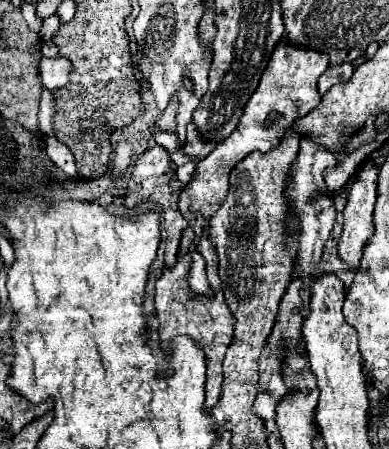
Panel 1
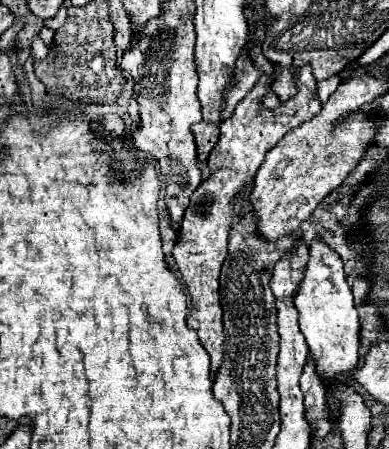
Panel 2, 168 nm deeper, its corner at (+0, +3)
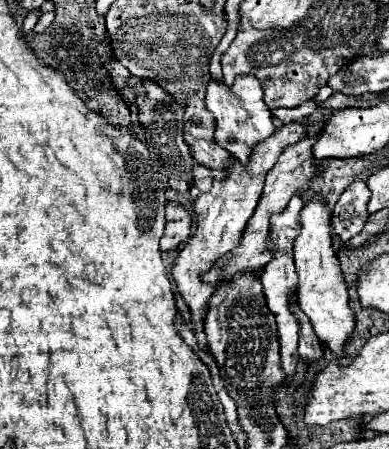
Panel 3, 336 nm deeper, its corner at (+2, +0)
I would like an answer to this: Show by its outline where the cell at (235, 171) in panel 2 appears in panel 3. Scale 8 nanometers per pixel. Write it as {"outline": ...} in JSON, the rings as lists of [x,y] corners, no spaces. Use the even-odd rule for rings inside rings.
{"outline":[[[301,123],[283,125],[281,129],[277,129],[277,133],[273,137],[269,137],[269,141],[263,141],[261,145],[257,145],[257,149],[253,149],[253,157],[247,167],[241,167],[239,163],[235,163],[235,167],[229,171],[227,179],[215,181],[213,189],[209,193],[199,195],[195,201],[193,211],[195,211],[197,227],[195,227],[195,233],[187,239],[187,245],[183,245],[177,251],[177,261],[173,265],[173,279],[177,281],[179,293],[183,295],[185,303],[191,309],[193,331],[203,349],[207,349],[207,341],[205,341],[205,333],[203,333],[203,317],[205,317],[207,303],[209,303],[211,295],[217,291],[217,287],[205,285],[201,281],[201,273],[209,271],[217,259],[221,259],[225,253],[229,253],[231,249],[235,249],[239,245],[243,229],[245,229],[249,217],[253,215],[253,211],[259,203],[259,197],[263,193],[263,183],[265,183],[267,171],[277,163],[277,159],[285,147],[301,141],[303,137],[305,137],[305,127]]]}

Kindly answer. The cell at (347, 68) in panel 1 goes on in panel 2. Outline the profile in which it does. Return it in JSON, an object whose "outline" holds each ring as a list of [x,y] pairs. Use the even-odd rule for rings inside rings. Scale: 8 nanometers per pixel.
{"outline":[[[333,76],[333,78],[329,78],[329,80],[319,82],[319,86],[317,86],[319,100],[321,100],[321,102],[325,102],[325,100],[329,98],[329,94],[335,90],[335,86],[337,86],[337,84],[341,84],[341,78],[337,78],[337,76]]]}

